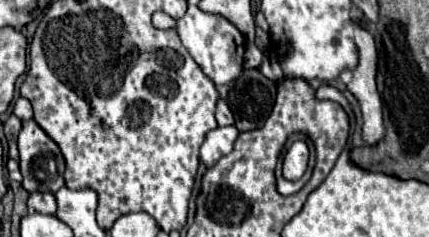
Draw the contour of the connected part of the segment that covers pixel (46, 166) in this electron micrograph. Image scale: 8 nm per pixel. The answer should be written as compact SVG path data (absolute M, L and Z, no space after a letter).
M24 122L20 136L18 136L18 150L20 150L20 172L24 176L22 186L28 192L58 192L64 186L64 158L58 146L48 138L48 134L34 122Z

